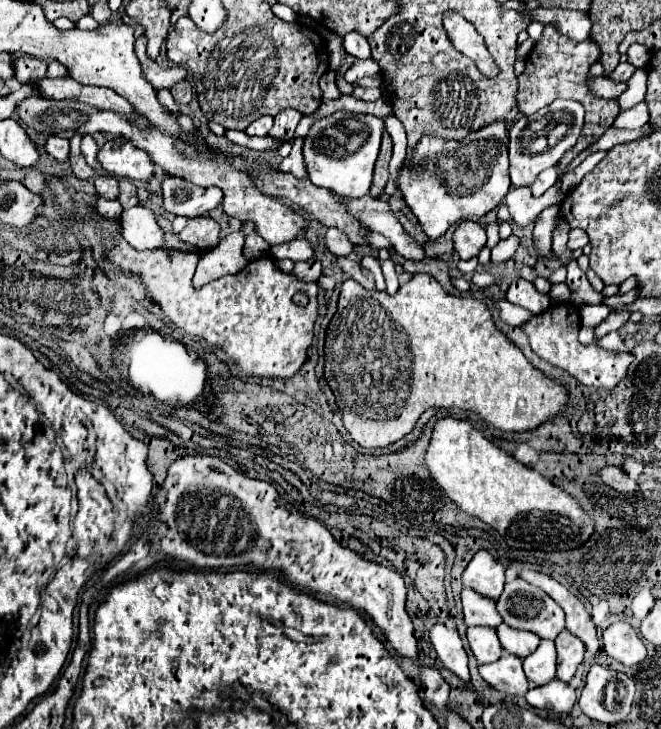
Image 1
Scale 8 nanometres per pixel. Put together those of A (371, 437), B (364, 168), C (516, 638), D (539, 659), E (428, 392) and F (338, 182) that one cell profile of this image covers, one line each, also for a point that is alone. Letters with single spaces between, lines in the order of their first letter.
A E
B F
C
D

